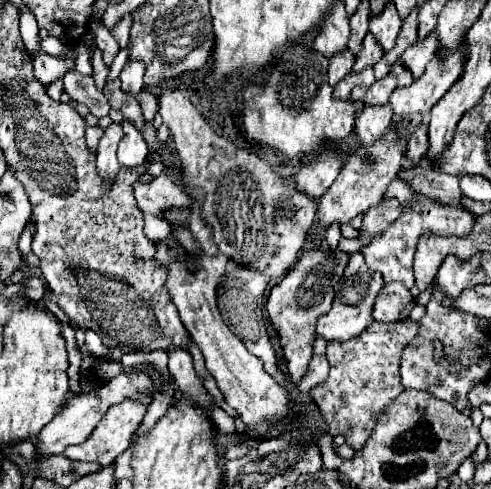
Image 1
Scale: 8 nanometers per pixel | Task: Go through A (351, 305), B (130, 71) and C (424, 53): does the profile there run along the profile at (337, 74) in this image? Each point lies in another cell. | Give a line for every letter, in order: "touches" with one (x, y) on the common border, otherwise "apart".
A: apart
B: apart
C: apart

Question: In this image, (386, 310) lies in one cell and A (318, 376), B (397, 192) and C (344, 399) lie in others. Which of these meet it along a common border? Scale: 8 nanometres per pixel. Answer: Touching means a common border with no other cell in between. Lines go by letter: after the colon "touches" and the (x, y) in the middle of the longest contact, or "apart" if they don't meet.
A: apart
B: touches (398, 283)
C: touches (389, 322)

